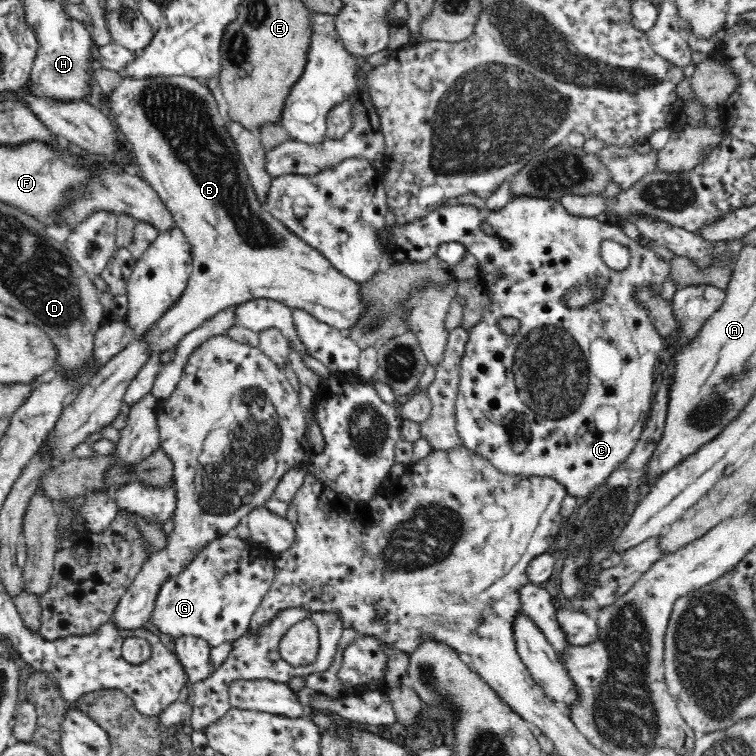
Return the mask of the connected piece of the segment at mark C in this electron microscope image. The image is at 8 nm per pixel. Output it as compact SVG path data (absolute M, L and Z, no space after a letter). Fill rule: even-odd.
M513 196L500 210L489 210L488 208L478 209L474 205L460 204L456 201L449 202L448 205L442 204L434 212L427 215L422 220L408 224L408 226L394 226L392 234L388 236L388 242L384 248L386 261L391 259L397 264L408 262L425 262L432 255L436 255L438 248L448 242L456 242L464 245L470 254L474 254L479 263L479 277L483 286L488 291L488 305L484 306L482 320L475 323L469 330L470 340L468 340L464 356L460 361L460 382L458 392L456 392L456 404L454 404L454 417L456 417L456 431L460 437L460 443L470 452L486 459L492 466L496 467L502 474L518 475L521 478L532 478L531 476L540 476L541 478L552 478L566 489L566 495L574 496L579 503L589 499L598 488L608 484L612 472L623 463L628 455L638 444L641 432L644 430L649 410L652 402L652 384L654 384L655 364L658 360L658 354L663 350L663 339L656 330L651 312L642 306L635 298L635 294L640 289L650 287L652 291L660 294L662 285L668 282L671 276L671 261L666 261L651 249L639 246L636 241L629 238L623 228L613 222L598 222L591 217L571 216L565 211L558 199L542 199L535 196ZM604 240L614 240L622 246L630 249L631 259L628 268L624 270L614 270L602 260L602 242ZM576 285L601 285L608 286L606 298L600 300L600 304L590 305L585 309L570 310L562 304L564 293ZM502 318L516 318L519 322L519 329L516 334L509 336L505 334L499 321Z

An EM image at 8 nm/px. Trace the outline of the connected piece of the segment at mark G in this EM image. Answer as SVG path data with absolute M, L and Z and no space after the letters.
M233 533L208 543L178 576L158 591L149 622L160 632L197 636L210 648L233 643L250 628L252 615L274 582L275 573L256 544Z

